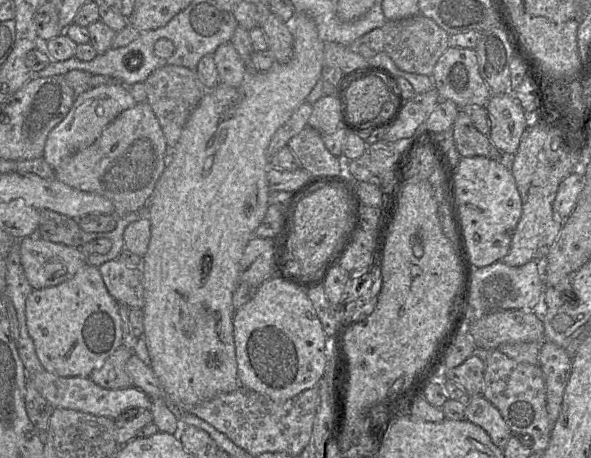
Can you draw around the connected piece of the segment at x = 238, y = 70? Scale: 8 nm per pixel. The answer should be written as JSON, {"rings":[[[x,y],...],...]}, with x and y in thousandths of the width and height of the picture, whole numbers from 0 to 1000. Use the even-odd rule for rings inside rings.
{"rings":[[[387,90],[374,96],[360,116],[369,155],[369,181],[374,186],[403,190],[416,162],[416,146]]]}

